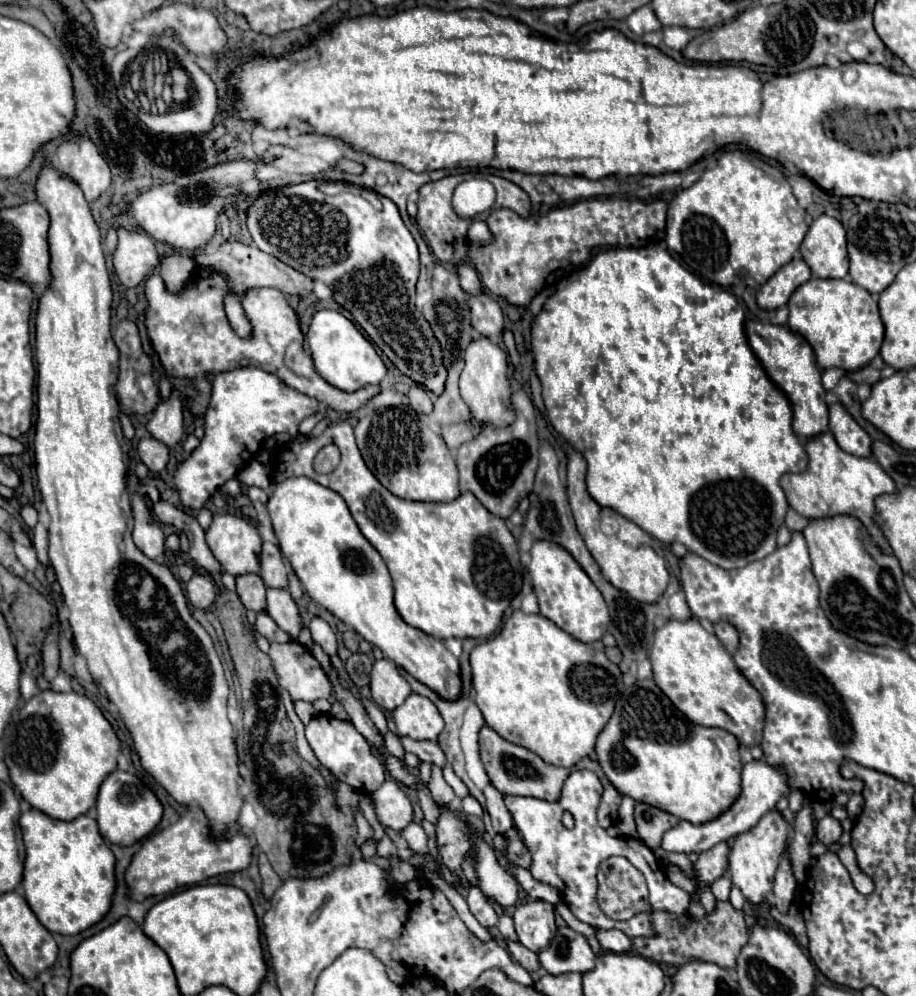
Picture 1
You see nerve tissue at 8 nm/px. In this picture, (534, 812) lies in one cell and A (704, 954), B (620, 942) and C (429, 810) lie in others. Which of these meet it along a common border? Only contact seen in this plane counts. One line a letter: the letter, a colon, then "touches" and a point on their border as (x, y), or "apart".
A: touches (651, 929)
B: touches (614, 928)
C: apart

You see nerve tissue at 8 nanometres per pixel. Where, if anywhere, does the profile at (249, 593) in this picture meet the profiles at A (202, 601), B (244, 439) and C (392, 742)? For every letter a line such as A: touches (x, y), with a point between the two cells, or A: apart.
A: apart
B: apart
C: apart

